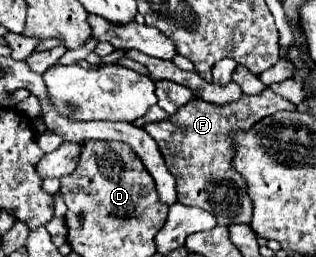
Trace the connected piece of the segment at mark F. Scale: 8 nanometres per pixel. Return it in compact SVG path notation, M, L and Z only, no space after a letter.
M271 88L263 90L257 96L241 96L241 100L225 104L225 106L217 106L217 104L209 104L205 100L191 100L189 104L181 106L175 114L169 116L169 120L161 120L161 122L153 122L145 126L145 132L157 142L165 164L169 168L169 172L175 176L177 180L177 200L185 206L199 206L203 210L209 210L215 218L217 224L221 226L231 226L231 224L249 224L251 222L251 198L247 194L247 186L245 186L245 178L241 178L241 174L237 174L237 170L233 168L231 160L235 154L235 132L245 132L249 130L257 120L271 116L279 110L293 110L295 106L281 98L279 94L275 94Z

